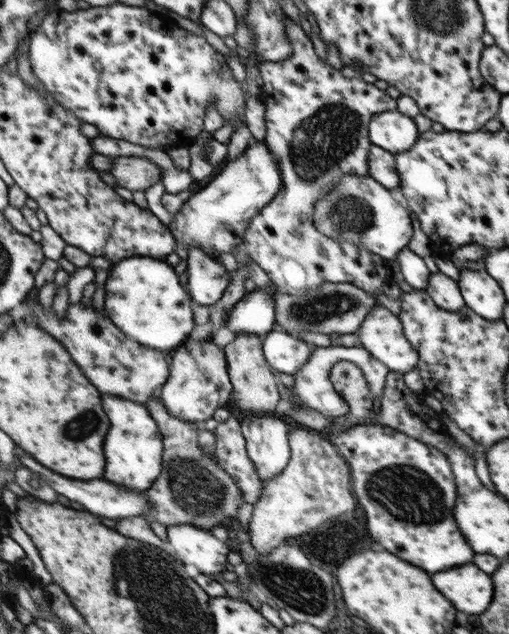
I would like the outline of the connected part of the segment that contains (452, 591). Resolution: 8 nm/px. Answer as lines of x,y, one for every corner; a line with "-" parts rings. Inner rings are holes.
475,564
457,566
453,570
431,576
433,584
457,610
465,614
481,614
493,600
491,576
481,572

